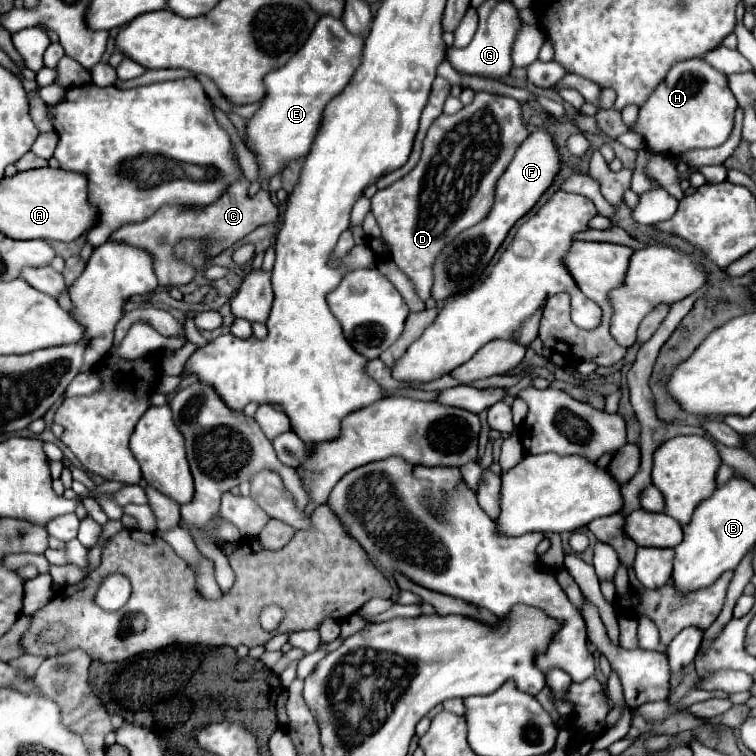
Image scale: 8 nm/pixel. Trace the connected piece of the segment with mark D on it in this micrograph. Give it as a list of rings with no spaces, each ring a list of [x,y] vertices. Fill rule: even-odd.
[[[480,90],[480,92],[476,92],[474,102],[470,106],[464,106],[454,116],[442,114],[442,116],[438,116],[438,120],[434,120],[434,124],[428,128],[428,134],[424,138],[422,158],[410,174],[406,174],[398,182],[394,182],[390,188],[378,190],[372,196],[372,214],[382,230],[384,242],[390,246],[392,260],[404,274],[408,274],[408,278],[414,282],[416,292],[422,300],[430,298],[430,290],[434,284],[432,266],[434,266],[438,254],[460,232],[476,226],[478,222],[482,222],[488,216],[488,212],[494,204],[496,182],[502,176],[502,172],[508,168],[508,164],[512,162],[516,148],[528,136],[530,136],[530,132],[528,132],[528,128],[524,128],[522,110],[520,110],[518,100]]]

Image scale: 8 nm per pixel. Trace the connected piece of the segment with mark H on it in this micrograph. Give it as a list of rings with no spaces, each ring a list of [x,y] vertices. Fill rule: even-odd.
[[[704,60],[678,62],[666,76],[666,80],[654,90],[638,114],[634,132],[640,132],[646,144],[658,154],[680,156],[694,148],[716,148],[722,146],[732,128],[734,112],[738,104],[728,88],[728,76],[706,64]]]

